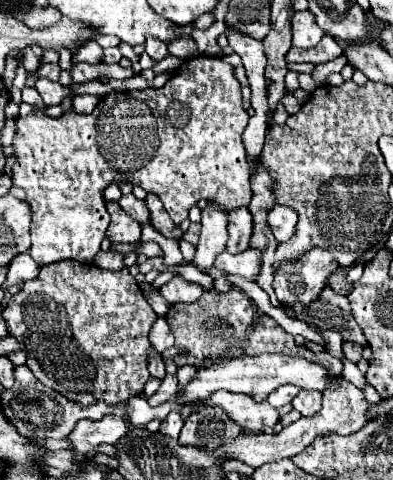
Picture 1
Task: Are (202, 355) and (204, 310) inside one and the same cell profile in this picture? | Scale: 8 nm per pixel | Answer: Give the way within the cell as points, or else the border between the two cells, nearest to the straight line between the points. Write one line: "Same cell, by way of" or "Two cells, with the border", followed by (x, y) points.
Same cell, by way of (192, 335)

